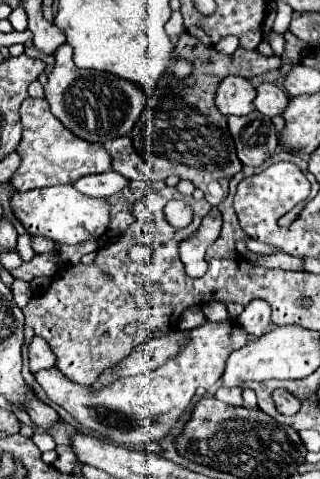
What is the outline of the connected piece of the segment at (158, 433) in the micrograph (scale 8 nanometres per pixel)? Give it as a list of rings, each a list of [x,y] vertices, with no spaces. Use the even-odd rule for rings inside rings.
[[[207,321],[195,329],[183,331],[183,335],[185,341],[179,353],[159,369],[133,377],[121,377],[97,391],[89,385],[73,383],[55,367],[39,371],[35,377],[53,403],[63,407],[77,423],[93,429],[101,437],[111,439],[117,445],[143,445],[147,441],[163,441],[189,407],[197,387],[215,385],[221,377],[221,369],[225,367],[229,353],[241,349],[249,341],[245,329],[233,321]]]

